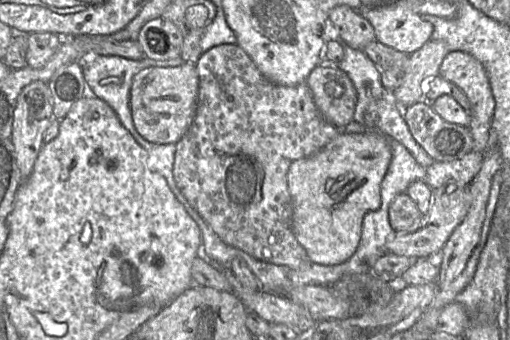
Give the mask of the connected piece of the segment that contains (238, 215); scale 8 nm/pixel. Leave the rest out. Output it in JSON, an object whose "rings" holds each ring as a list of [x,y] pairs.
{"rings":[[[221,44],[202,52],[195,66],[199,77],[195,116],[188,131],[175,144],[173,177],[178,189],[189,204],[227,245],[243,250],[258,260],[276,265],[284,265],[291,269],[299,269],[301,266],[307,266],[311,260],[292,230],[293,206],[288,188],[288,170],[293,161],[309,157],[325,147],[338,135],[341,129],[325,120],[321,115],[306,82],[294,86],[284,86],[270,81],[262,75],[249,55],[237,44]]]}

